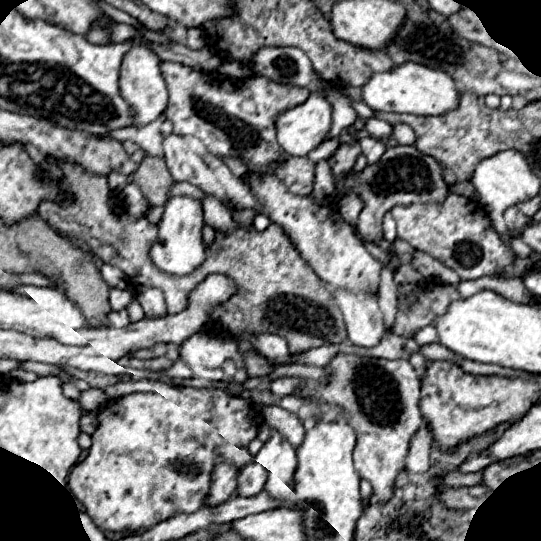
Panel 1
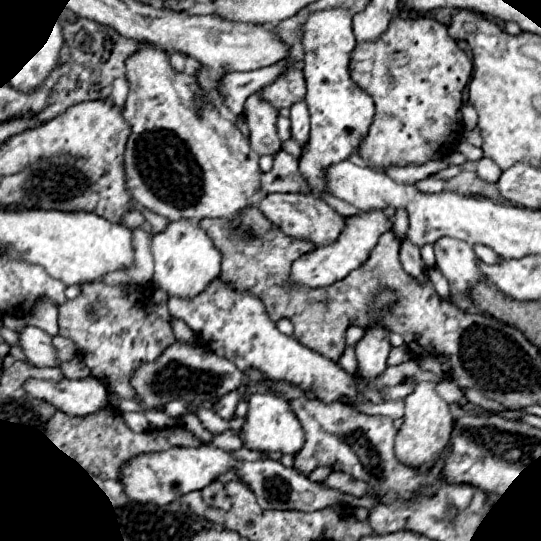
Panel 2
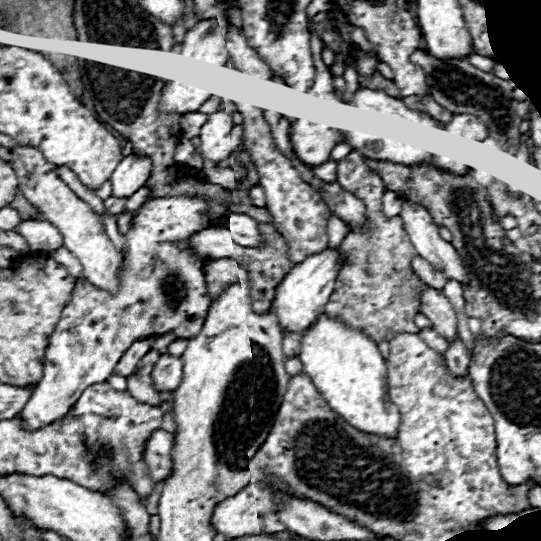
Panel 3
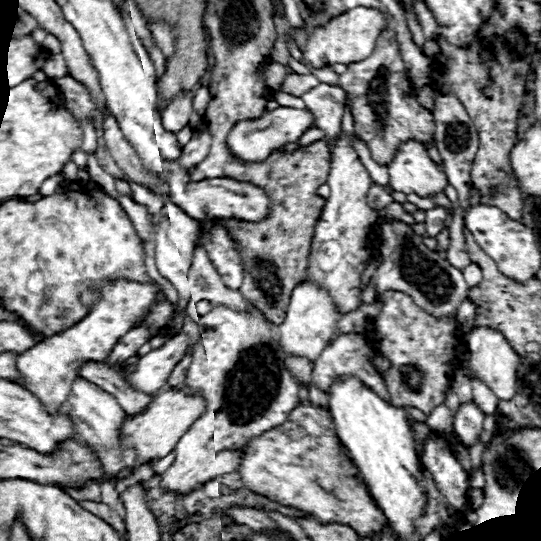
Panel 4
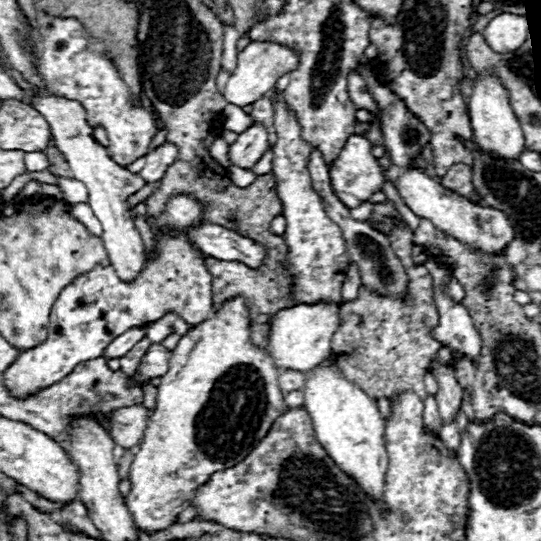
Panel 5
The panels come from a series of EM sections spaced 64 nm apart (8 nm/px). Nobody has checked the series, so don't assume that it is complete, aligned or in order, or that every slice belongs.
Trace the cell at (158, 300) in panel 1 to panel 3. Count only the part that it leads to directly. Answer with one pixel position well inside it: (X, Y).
(129, 178)

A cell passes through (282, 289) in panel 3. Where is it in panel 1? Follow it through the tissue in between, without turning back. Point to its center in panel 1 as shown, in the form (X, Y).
(361, 314)

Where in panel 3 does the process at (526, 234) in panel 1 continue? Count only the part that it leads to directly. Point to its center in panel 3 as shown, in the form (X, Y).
(432, 304)

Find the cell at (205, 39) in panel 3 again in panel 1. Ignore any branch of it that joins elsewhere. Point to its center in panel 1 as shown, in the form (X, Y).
(143, 84)

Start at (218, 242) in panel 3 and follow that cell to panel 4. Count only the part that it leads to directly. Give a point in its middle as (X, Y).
(205, 201)

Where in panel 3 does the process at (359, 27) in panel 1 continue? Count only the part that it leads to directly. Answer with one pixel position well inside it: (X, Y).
(440, 18)

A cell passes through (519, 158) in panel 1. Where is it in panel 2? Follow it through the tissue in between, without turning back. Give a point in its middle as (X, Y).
(76, 398)

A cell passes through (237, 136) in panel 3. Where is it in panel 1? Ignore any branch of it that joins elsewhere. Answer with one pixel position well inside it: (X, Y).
(216, 215)

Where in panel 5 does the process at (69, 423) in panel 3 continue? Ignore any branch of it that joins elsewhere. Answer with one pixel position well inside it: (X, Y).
(91, 390)

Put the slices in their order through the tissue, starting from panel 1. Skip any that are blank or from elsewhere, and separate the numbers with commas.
1, 4, 2, 5, 3

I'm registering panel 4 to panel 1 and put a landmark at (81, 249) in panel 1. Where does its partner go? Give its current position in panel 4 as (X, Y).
(201, 58)

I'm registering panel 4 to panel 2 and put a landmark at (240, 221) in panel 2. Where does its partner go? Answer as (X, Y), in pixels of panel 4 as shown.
(262, 289)

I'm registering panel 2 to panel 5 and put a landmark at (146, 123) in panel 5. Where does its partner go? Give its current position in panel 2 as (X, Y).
(462, 297)

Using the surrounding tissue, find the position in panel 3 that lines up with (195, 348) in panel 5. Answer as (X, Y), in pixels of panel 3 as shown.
(201, 357)

